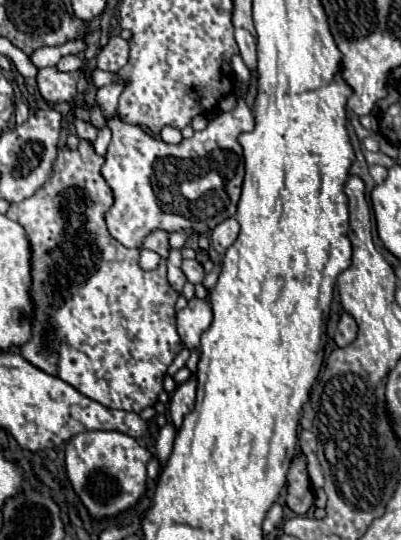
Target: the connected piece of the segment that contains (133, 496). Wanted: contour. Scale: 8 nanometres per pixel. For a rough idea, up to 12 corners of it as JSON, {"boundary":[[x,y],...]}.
{"boundary":[[120,431],[66,445],[88,515],[112,519],[146,491],[152,453]]}

